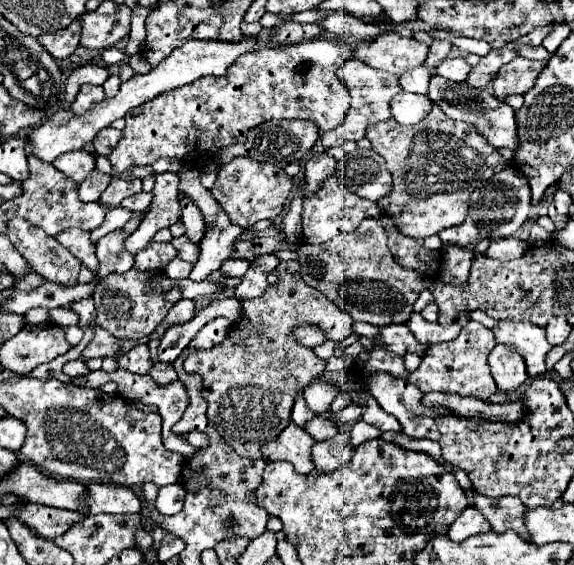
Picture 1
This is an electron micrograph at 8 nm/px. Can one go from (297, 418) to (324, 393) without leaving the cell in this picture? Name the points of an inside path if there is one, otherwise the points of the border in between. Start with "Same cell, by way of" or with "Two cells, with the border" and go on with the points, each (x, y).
Two cells, with the border (305, 387), (305, 399), (308, 408), (310, 408), (310, 410), (312, 410), (312, 412), (316, 414)

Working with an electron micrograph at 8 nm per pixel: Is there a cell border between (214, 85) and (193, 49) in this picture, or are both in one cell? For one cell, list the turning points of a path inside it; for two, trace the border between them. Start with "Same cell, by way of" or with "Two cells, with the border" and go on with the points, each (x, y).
Two cells, with the border (171, 90), (191, 84), (198, 80), (198, 78), (208, 77), (209, 75), (224, 76), (228, 68), (242, 54)

